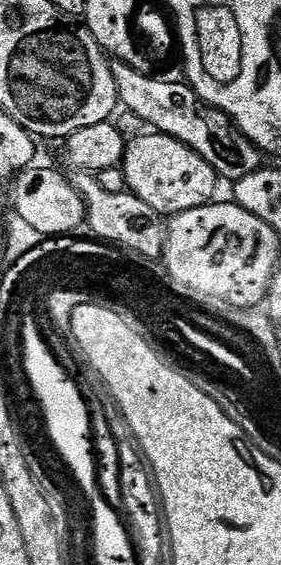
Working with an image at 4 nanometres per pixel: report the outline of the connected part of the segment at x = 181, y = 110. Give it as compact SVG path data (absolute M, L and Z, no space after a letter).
M119 60L113 61L111 67L119 105L140 118L145 127L170 136L198 152L198 156L213 166L221 179L250 176L250 172L258 172L265 165L265 155L237 128L231 116L200 101L188 86L181 88L166 84Z

